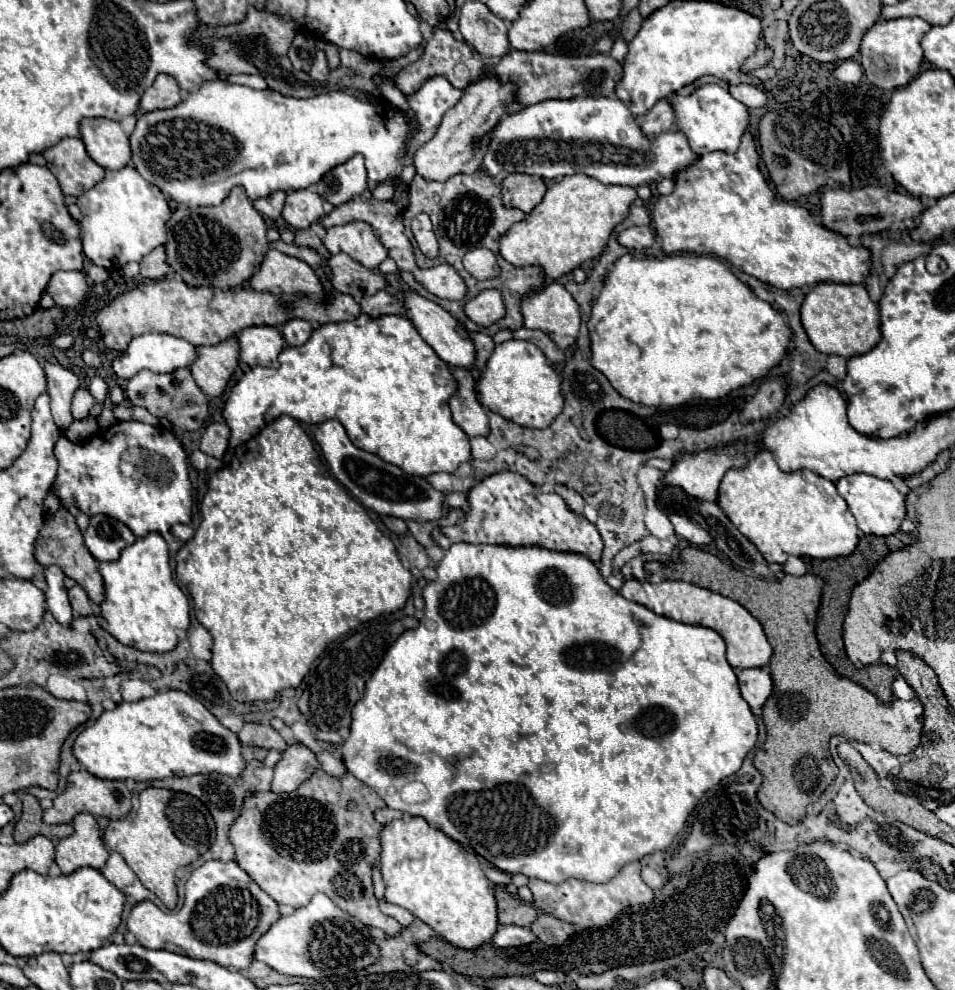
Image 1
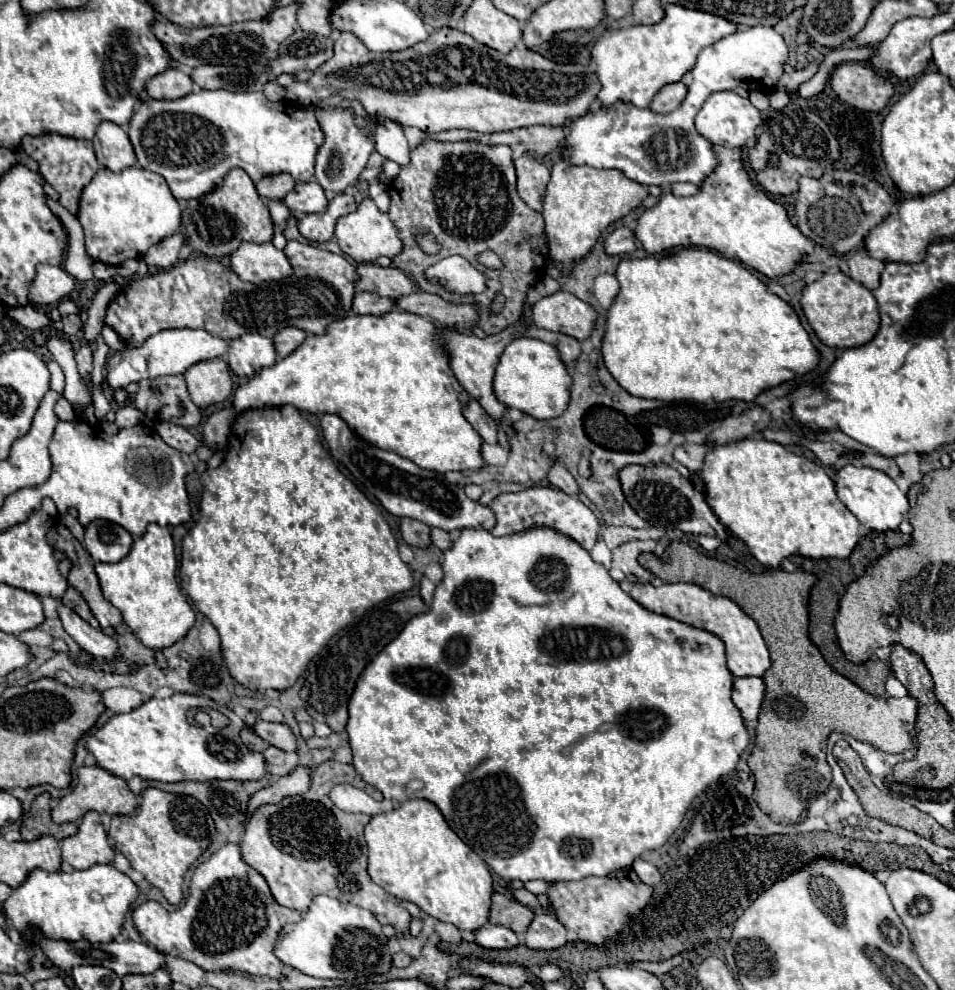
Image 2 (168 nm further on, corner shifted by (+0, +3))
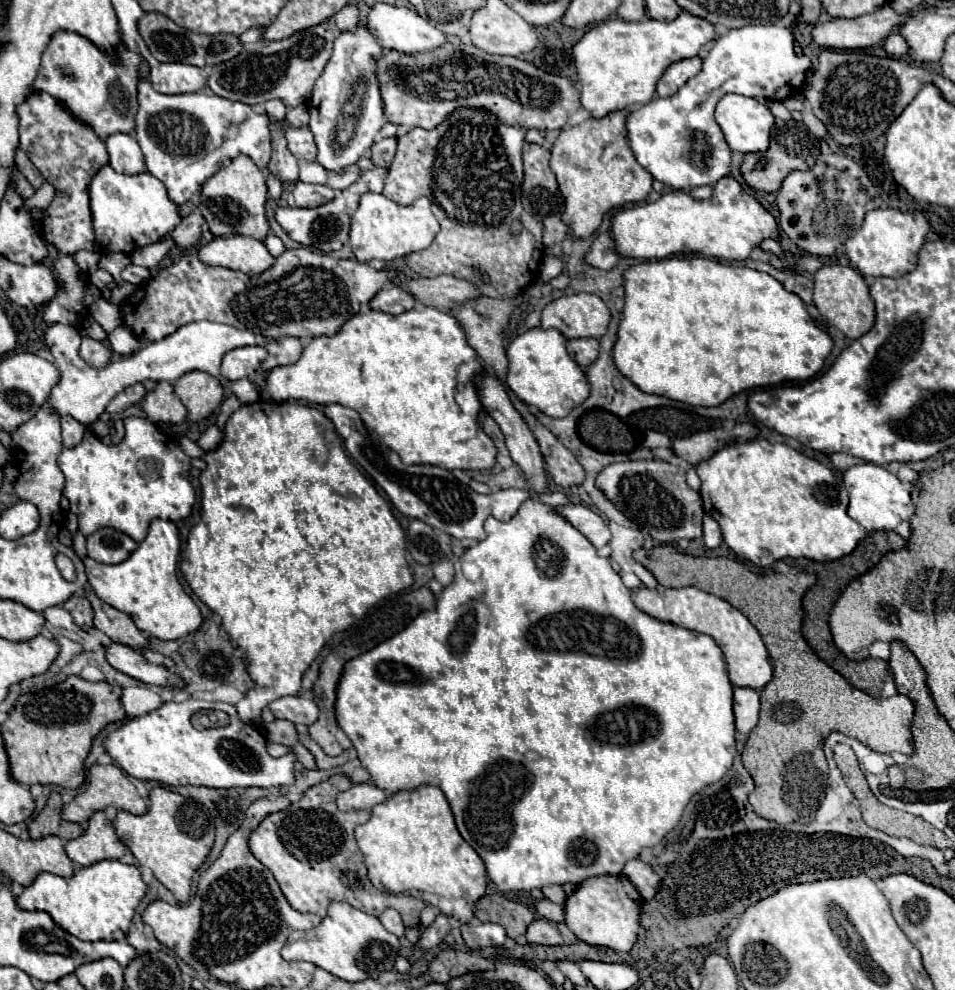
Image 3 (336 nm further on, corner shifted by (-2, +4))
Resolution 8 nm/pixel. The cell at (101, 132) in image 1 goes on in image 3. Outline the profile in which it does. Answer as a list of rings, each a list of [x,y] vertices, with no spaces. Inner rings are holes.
[[[123,132],[111,134],[105,140],[105,146],[109,152],[109,164],[115,172],[121,172],[121,174],[145,172],[143,152],[131,134],[123,134]]]

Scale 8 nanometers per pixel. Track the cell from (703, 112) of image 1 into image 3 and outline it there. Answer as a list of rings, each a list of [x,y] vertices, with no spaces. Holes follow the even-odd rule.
[[[725,94],[719,104],[715,106],[715,122],[719,124],[729,148],[733,152],[763,152],[769,146],[769,132],[773,126],[773,114],[769,108],[755,98],[739,96],[739,94]]]

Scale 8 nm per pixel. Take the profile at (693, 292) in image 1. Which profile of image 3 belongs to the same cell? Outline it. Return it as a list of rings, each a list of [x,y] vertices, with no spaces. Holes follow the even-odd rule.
[[[671,256],[635,264],[623,278],[625,306],[613,346],[613,360],[619,372],[641,392],[667,396],[693,406],[719,406],[745,390],[813,378],[833,348],[833,340],[809,316],[803,300],[787,292],[765,272],[727,266],[705,256]]]

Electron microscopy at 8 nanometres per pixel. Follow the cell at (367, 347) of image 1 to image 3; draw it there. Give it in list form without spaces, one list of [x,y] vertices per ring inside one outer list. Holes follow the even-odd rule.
[[[429,306],[397,316],[365,310],[347,320],[337,334],[313,338],[295,364],[267,372],[261,396],[275,402],[297,400],[321,406],[347,406],[359,412],[363,426],[375,432],[381,444],[395,450],[405,464],[433,464],[447,470],[491,470],[497,448],[481,428],[483,406],[471,382],[481,368],[477,352],[467,344],[463,328],[451,314]]]

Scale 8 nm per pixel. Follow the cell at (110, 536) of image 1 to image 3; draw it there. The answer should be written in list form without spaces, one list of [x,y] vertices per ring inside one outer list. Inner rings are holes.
[[[99,528],[87,538],[89,558],[103,564],[119,564],[137,548],[137,542],[115,528]]]

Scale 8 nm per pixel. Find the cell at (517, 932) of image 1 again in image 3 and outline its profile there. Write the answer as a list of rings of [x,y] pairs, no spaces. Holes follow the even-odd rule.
[[[463,924],[461,932],[469,948],[503,946],[507,942],[507,934],[499,928],[499,924]]]

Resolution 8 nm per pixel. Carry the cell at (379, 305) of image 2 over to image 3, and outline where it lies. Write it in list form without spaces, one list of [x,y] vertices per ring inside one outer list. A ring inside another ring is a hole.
[[[389,284],[373,296],[373,300],[369,302],[369,308],[377,312],[385,312],[385,314],[403,314],[403,312],[409,312],[413,304],[415,300],[411,294],[407,294],[397,284]]]

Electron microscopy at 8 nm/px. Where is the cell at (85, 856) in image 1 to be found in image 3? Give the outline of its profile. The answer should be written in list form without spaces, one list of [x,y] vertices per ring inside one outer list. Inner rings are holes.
[[[95,812],[87,822],[85,834],[65,844],[67,856],[79,866],[91,866],[107,858],[119,860],[125,850],[125,844],[117,838],[115,828],[105,818],[105,812]]]

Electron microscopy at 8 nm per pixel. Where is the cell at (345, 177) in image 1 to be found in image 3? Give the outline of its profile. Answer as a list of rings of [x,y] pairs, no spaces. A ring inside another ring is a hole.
[[[365,26],[355,32],[343,32],[335,40],[333,54],[317,78],[311,96],[309,128],[317,144],[317,162],[331,172],[343,172],[359,158],[369,156],[375,138],[385,124],[383,102],[375,78],[375,58],[381,48]]]

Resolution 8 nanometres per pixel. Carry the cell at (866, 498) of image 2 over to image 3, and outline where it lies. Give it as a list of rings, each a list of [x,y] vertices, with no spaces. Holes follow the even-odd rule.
[[[859,464],[843,474],[843,484],[849,492],[849,516],[867,530],[895,530],[903,520],[909,520],[915,512],[909,492],[897,476],[889,474],[879,464]]]

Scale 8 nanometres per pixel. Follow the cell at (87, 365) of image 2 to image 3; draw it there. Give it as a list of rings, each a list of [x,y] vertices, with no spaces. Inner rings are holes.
[[[83,338],[81,348],[79,348],[79,354],[93,368],[107,366],[109,364],[109,358],[111,358],[111,350],[103,342],[97,342],[93,338]]]

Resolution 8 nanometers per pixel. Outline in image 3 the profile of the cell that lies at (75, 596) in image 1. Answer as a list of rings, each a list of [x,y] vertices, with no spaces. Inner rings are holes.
[[[81,594],[71,596],[63,604],[63,608],[73,616],[77,626],[81,626],[81,628],[91,628],[93,626],[93,610],[91,610],[91,604],[85,596],[81,596]]]

